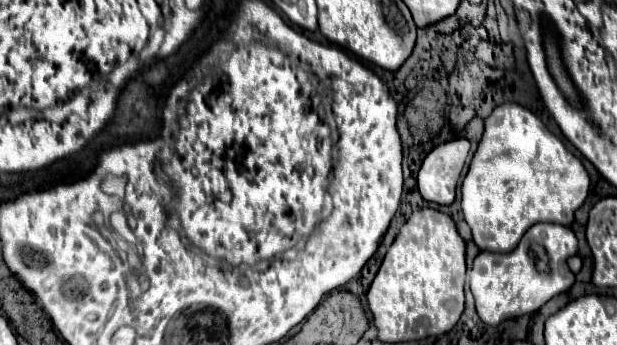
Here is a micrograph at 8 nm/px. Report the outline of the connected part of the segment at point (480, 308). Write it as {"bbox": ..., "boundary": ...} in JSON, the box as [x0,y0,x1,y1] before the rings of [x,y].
{"bbox":[471,223,577,327],"boundary":[[[537,223],[533,225],[521,239],[521,243],[511,253],[491,253],[491,251],[479,251],[479,255],[473,261],[471,269],[471,293],[475,297],[477,315],[485,325],[497,327],[501,321],[515,319],[521,315],[529,315],[539,311],[549,299],[555,295],[561,295],[571,289],[575,283],[575,275],[567,267],[567,257],[577,253],[577,237],[575,233],[559,223]]]}

